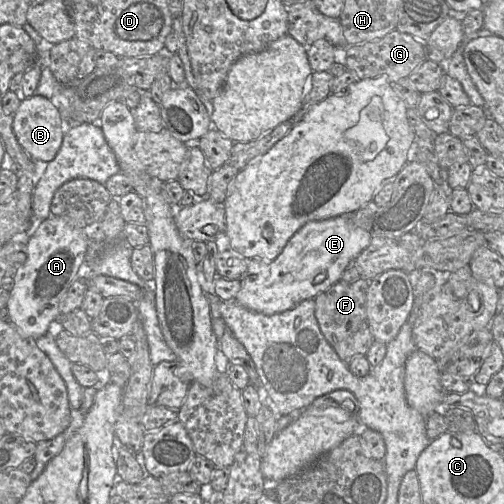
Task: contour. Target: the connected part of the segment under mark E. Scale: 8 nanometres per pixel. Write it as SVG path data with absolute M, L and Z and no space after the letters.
M347 216L310 221L287 242L274 260L247 258L241 288L235 301L252 311L272 315L287 311L300 302L315 297L341 280L344 270L366 249L372 236L355 226Z

